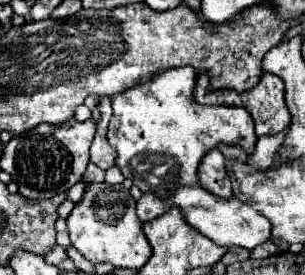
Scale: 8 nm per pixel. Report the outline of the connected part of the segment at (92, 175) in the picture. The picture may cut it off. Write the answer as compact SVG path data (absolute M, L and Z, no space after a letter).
M90 162L83 175L82 181L85 184L102 183L105 180L105 171L98 168L94 163Z

